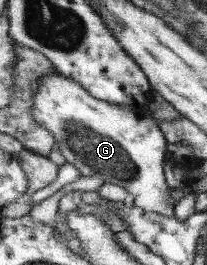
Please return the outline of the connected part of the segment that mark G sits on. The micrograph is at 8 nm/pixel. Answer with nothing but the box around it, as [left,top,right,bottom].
[35,74,177,217]

